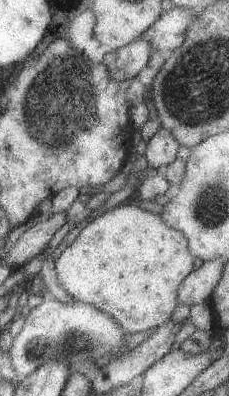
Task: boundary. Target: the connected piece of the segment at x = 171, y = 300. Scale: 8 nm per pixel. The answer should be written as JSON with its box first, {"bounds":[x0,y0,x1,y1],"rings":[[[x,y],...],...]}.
{"bounds":[56,205,196,334],"rings":[[[118,205],[108,210],[80,233],[56,261],[58,280],[75,301],[96,304],[109,311],[130,334],[159,329],[172,320],[179,303],[179,289],[183,281],[196,269],[191,252],[191,240],[173,228],[161,214],[142,209],[140,205]]]}

